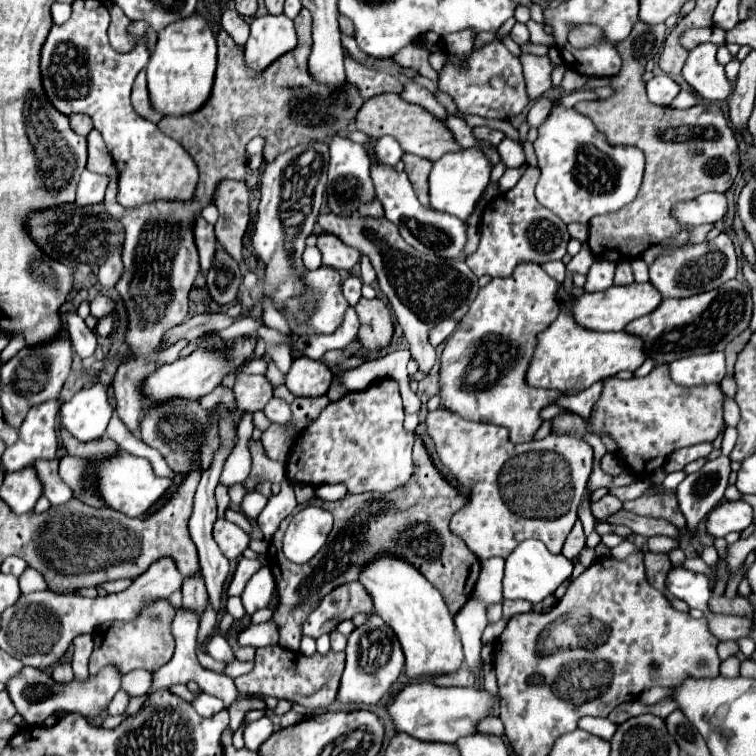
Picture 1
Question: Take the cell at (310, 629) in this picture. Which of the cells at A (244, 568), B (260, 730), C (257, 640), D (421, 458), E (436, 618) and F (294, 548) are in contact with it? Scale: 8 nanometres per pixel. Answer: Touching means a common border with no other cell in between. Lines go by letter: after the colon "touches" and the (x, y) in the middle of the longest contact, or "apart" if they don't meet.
A: apart
B: apart
C: apart
D: touches (321, 600)
E: touches (368, 592)
F: apart

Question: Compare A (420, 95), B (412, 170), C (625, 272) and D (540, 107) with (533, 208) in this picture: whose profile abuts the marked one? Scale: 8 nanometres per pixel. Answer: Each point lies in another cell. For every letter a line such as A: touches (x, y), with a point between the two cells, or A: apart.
A: apart
B: apart
C: apart
D: apart

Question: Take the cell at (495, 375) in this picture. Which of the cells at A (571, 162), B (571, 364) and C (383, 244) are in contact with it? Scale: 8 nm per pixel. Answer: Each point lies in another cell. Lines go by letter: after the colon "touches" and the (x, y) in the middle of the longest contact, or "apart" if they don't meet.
A: apart
B: touches (532, 357)
C: touches (472, 301)

